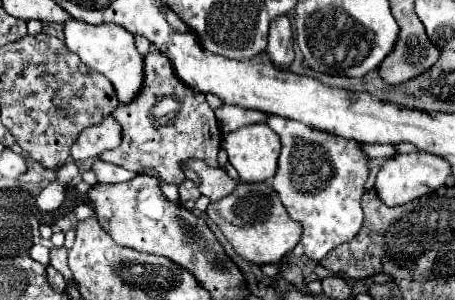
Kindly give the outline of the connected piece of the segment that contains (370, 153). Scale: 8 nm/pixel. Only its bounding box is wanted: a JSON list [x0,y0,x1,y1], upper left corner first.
[362,145,396,159]

